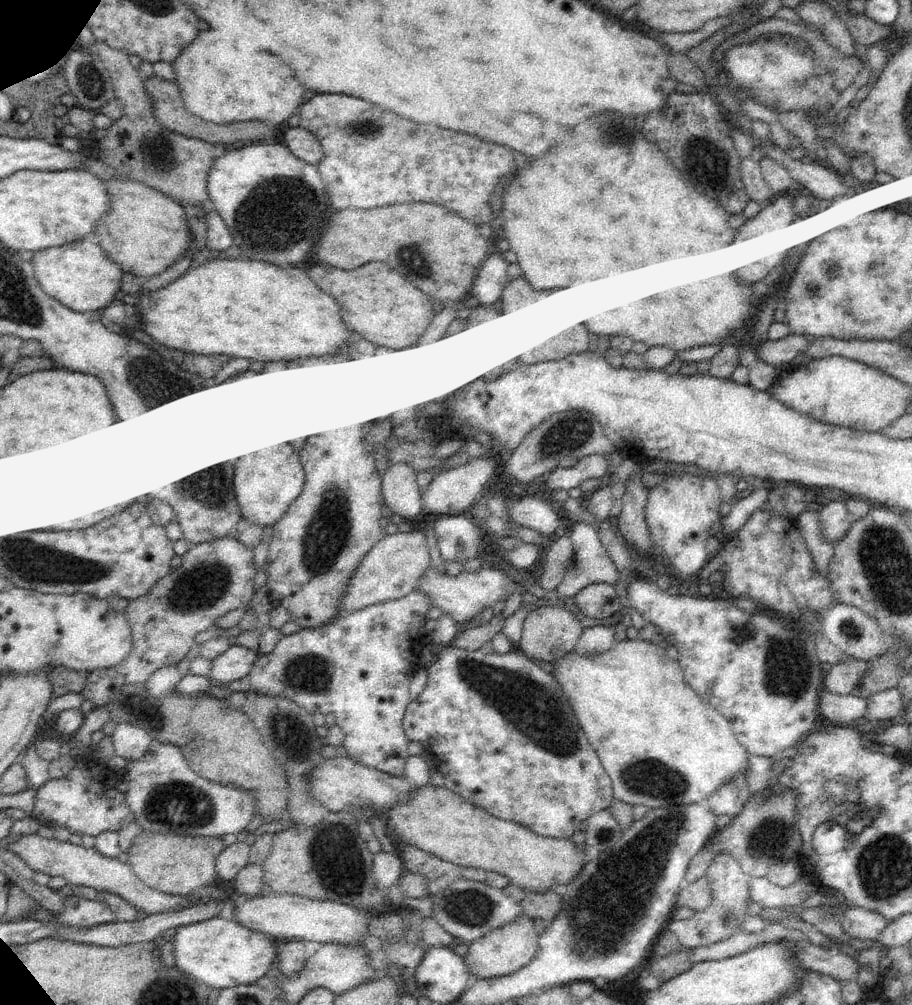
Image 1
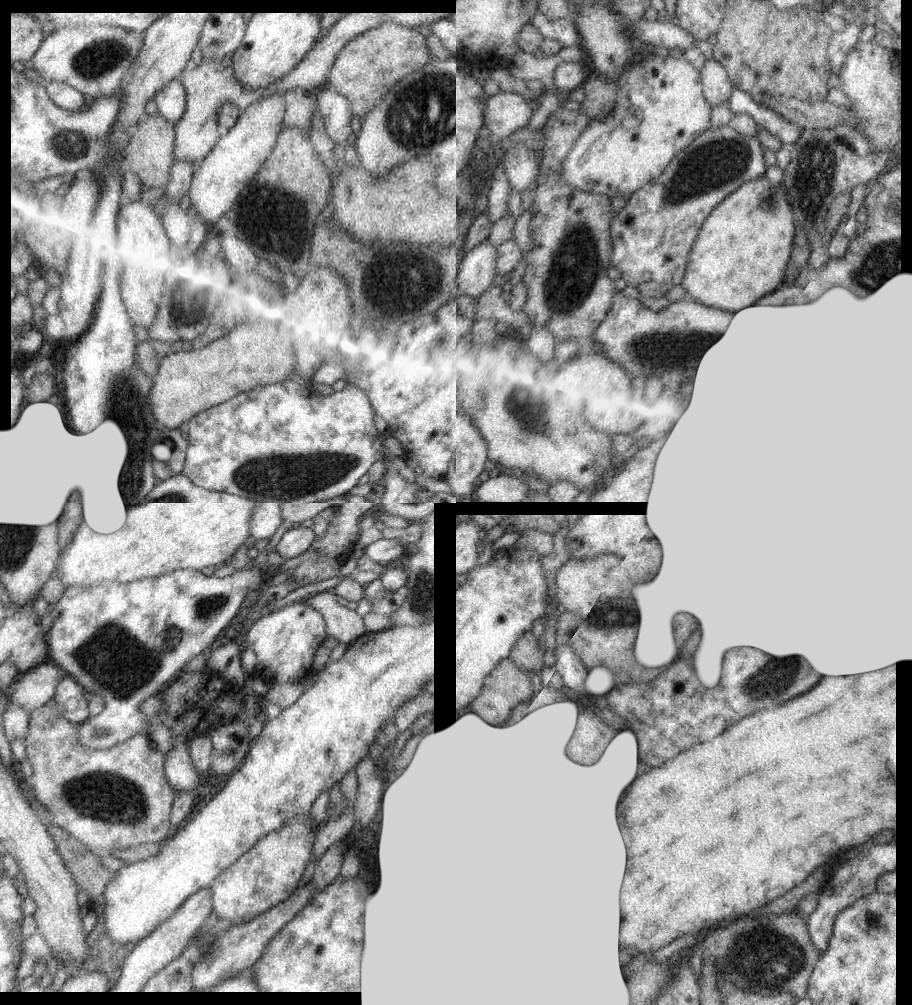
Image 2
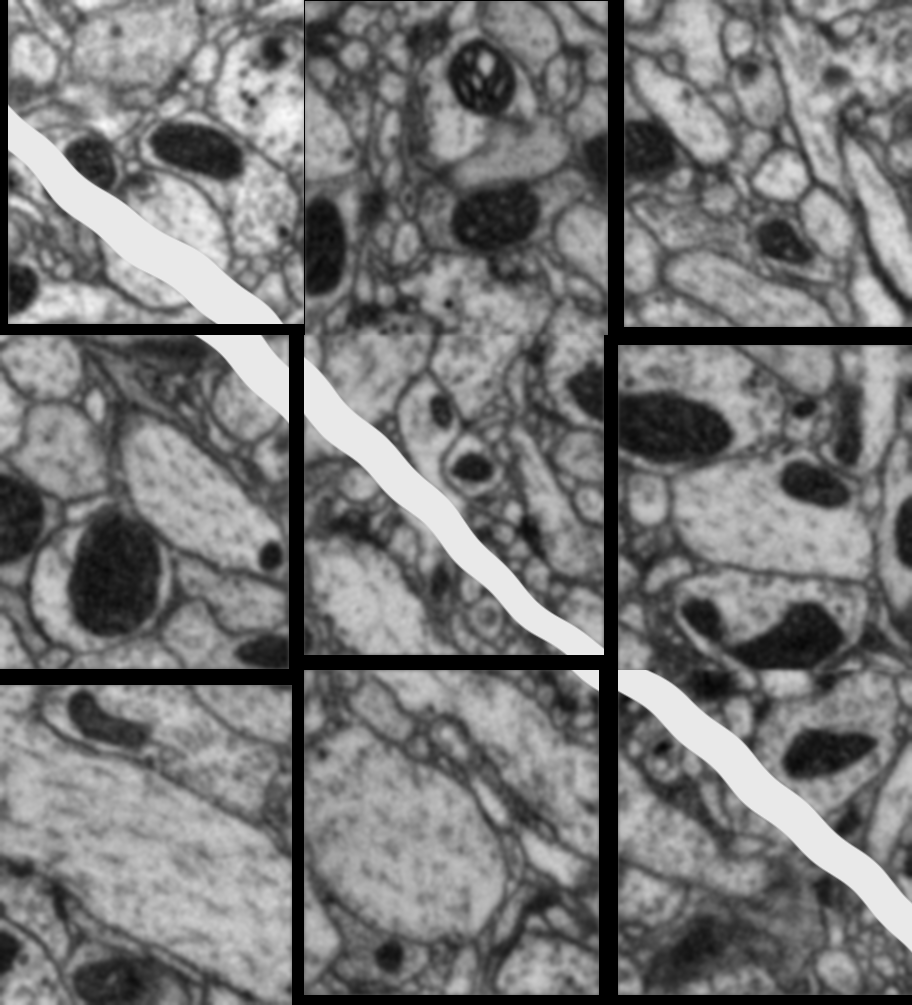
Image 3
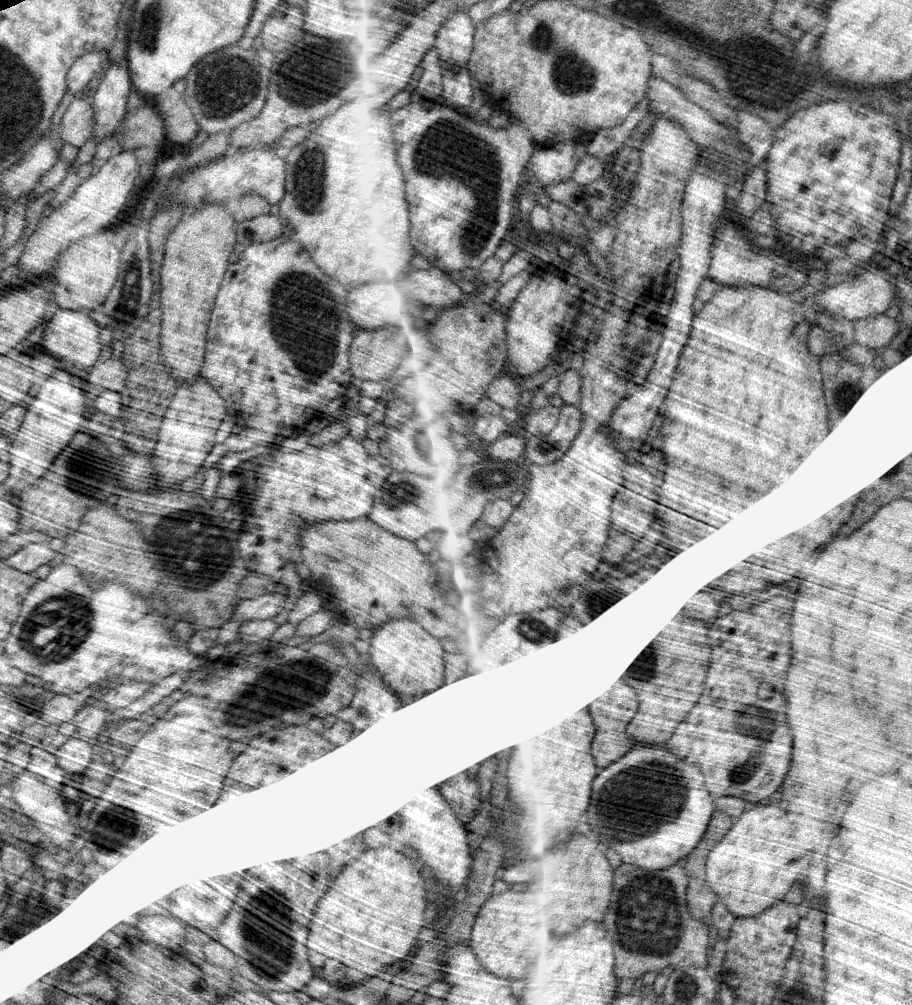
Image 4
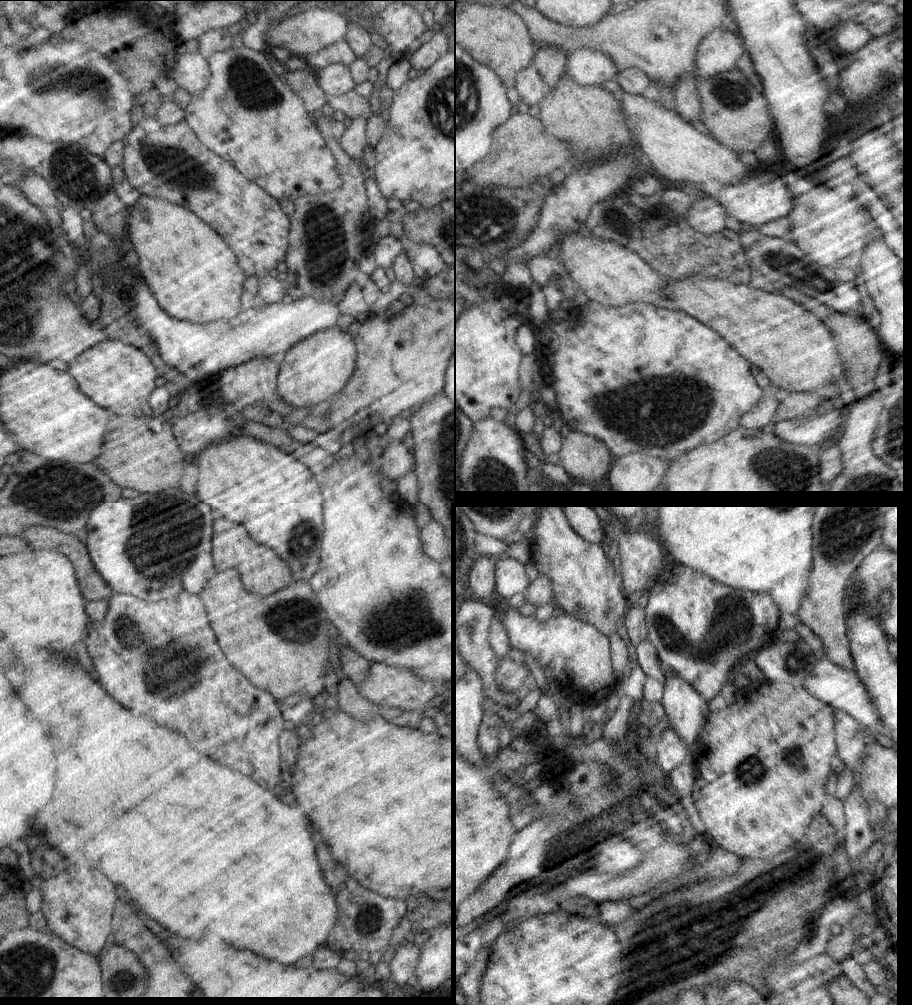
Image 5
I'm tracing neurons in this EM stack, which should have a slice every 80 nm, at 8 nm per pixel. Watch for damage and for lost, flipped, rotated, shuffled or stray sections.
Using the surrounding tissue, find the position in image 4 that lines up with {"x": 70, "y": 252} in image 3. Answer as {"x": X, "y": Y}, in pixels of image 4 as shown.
{"x": 401, "y": 999}

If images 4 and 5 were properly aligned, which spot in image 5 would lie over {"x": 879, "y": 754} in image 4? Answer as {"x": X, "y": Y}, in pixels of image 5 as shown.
{"x": 72, "y": 791}

